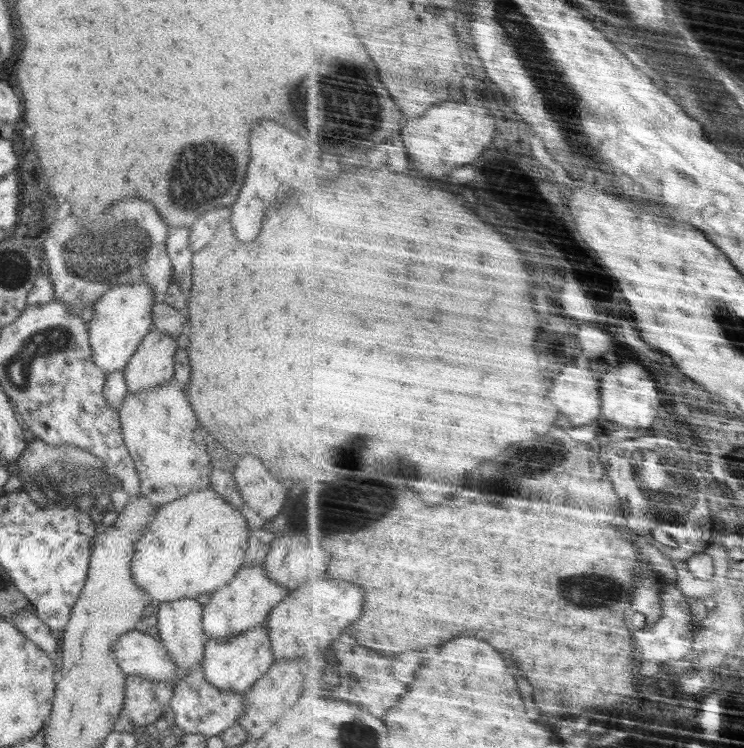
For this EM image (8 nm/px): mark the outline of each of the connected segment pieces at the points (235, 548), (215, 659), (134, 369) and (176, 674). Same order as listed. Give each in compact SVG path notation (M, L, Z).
M211 486L192 491L178 500L166 503L149 519L146 532L134 544L133 576L135 582L152 600L173 602L182 598L196 599L199 595L211 595L218 588L228 585L243 566L248 548L250 530L240 510L222 500Z
M265 622L243 634L236 634L230 639L210 638L205 641L201 669L206 675L206 681L221 692L242 695L246 690L250 690L251 686L270 668L274 661L274 651L272 651L272 643L270 643L270 635L268 635Z
M154 328L138 345L130 363L124 368L126 394L160 385L175 376L176 338Z
M135 628L126 632L114 645L114 657L126 676L136 675L152 682L166 680L173 690L189 673L174 663L166 645L152 630L144 632Z

